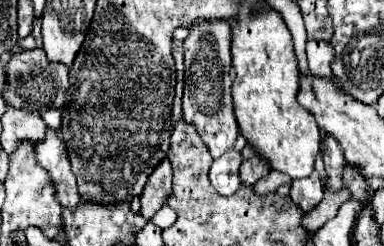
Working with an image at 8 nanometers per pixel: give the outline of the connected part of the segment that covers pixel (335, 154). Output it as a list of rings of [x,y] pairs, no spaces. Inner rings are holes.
[[[323,134],[323,146],[321,146],[321,156],[325,162],[327,170],[327,190],[341,190],[341,166],[345,164],[343,150],[339,142],[331,134]]]

